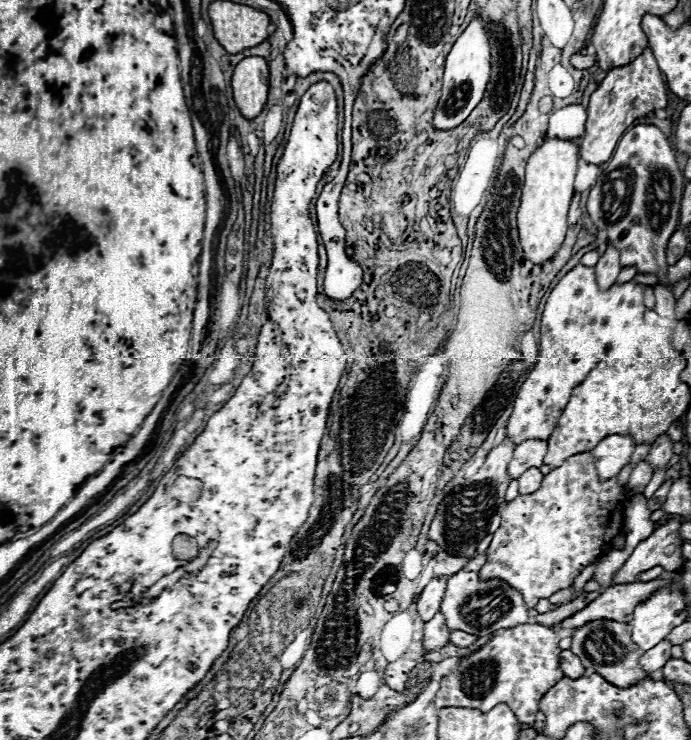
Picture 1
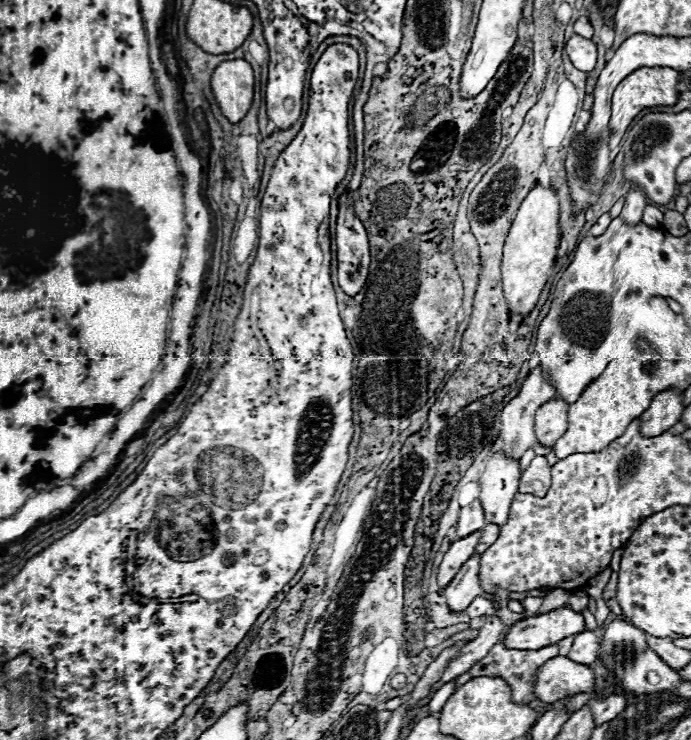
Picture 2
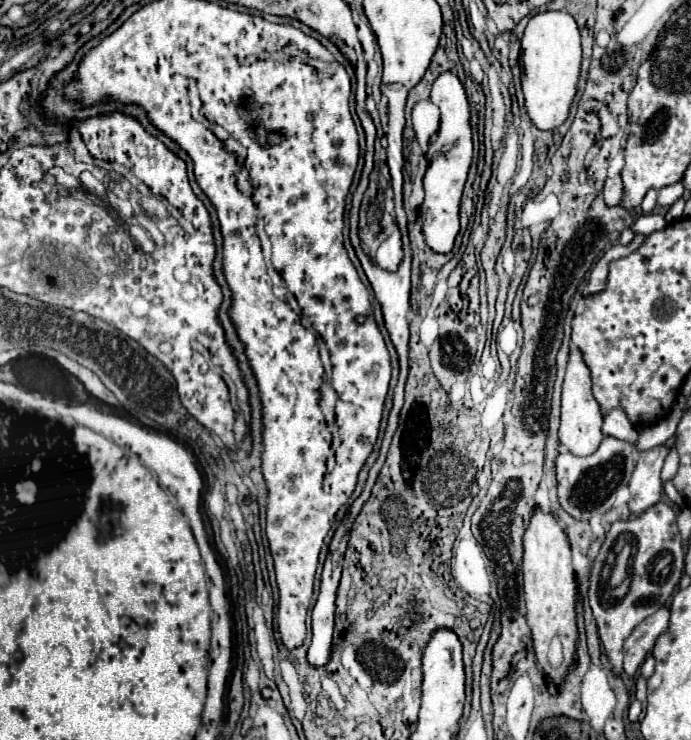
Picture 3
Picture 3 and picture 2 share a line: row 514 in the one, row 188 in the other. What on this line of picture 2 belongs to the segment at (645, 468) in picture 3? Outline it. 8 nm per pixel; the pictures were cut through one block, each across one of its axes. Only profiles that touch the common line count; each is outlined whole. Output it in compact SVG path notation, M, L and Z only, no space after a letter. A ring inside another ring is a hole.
M638 188L630 190L620 218L624 218L624 222L628 222L628 226L636 226L642 220L642 210L646 204L648 204L648 198L644 196L642 190L638 190Z

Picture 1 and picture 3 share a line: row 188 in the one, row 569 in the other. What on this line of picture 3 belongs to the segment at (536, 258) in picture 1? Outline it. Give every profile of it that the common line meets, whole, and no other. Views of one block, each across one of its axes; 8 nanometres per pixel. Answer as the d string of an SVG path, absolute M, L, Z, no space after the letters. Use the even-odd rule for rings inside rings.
M534 508L530 524L524 532L524 598L526 598L526 610L528 610L528 624L532 634L535 657L542 670L552 678L552 682L558 686L568 668L574 664L576 656L576 580L574 580L574 568L572 568L572 556L570 556L570 544L564 534L564 530L558 526L556 518L552 514L542 512L540 508ZM552 638L560 638L564 648L564 660L558 668L552 668L546 660L548 646Z

